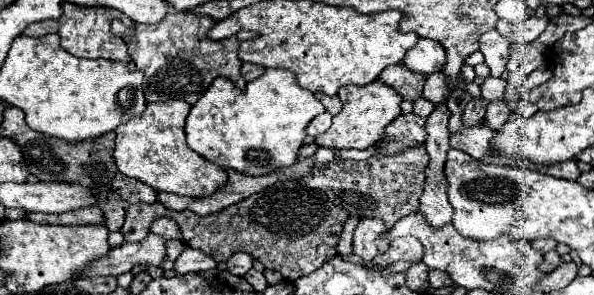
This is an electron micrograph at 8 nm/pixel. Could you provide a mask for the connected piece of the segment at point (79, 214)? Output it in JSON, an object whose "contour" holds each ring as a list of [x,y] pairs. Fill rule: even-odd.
{"contour":[[[87,207],[87,209],[73,209],[59,215],[47,215],[47,213],[27,213],[25,219],[41,225],[95,225],[103,223],[103,213],[99,207]]]}

